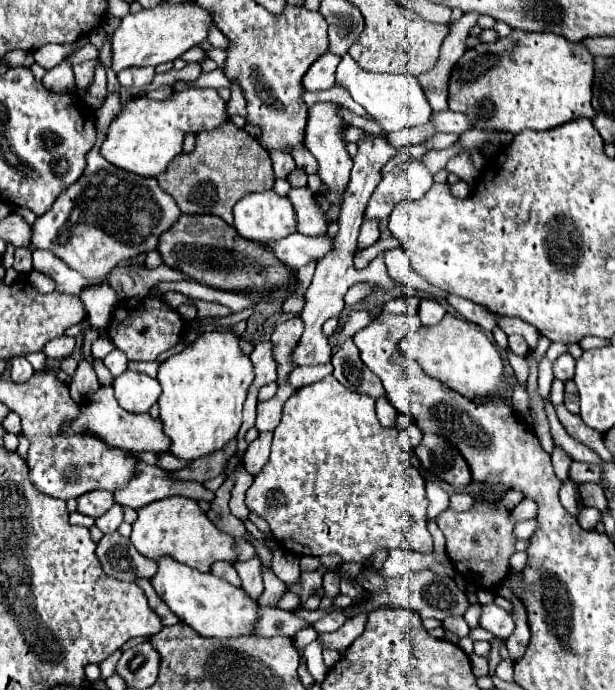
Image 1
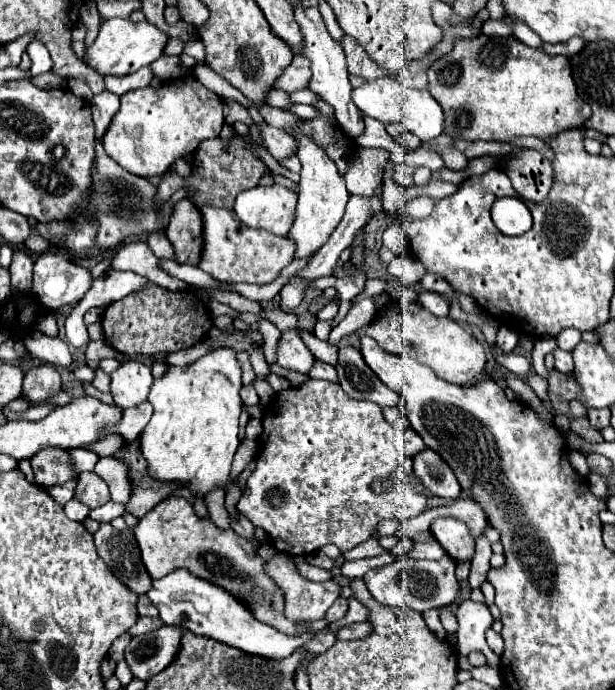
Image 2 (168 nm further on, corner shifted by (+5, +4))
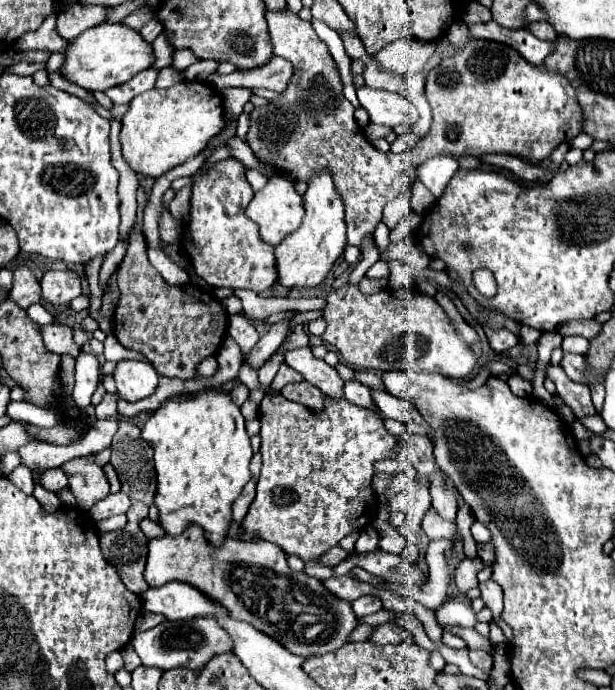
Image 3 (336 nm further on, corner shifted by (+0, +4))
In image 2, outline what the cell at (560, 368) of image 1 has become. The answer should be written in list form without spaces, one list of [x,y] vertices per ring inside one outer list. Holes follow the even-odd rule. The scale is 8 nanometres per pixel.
[[[555,349],[555,369],[561,373],[571,373],[573,371],[573,357],[569,351]]]

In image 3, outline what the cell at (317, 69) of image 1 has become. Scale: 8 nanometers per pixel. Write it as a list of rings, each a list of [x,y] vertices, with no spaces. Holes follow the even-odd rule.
[[[274,57],[268,65],[254,71],[234,71],[230,74],[213,73],[206,83],[214,89],[221,90],[228,87],[243,87],[251,89],[270,89],[282,93],[294,75],[294,67],[290,61],[282,57]]]

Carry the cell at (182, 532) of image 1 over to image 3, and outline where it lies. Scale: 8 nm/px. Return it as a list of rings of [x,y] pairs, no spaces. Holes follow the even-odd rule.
[[[190,525],[176,537],[164,535],[150,539],[144,577],[150,587],[160,587],[174,579],[194,585],[222,603],[234,619],[248,621],[302,657],[338,649],[342,643],[348,643],[348,635],[356,627],[356,617],[350,613],[348,601],[336,599],[318,579],[306,573],[294,573],[286,565],[286,553],[266,541],[224,539],[216,547],[206,539],[202,527]]]

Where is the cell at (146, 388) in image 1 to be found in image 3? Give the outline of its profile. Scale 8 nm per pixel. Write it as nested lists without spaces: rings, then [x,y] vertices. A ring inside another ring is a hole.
[[[120,361],[114,371],[114,379],[120,397],[130,403],[152,395],[158,385],[154,367],[144,361]]]

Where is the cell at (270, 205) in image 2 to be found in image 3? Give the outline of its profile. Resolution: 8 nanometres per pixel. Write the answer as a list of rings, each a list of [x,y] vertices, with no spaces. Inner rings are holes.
[[[274,175],[264,189],[254,193],[246,215],[258,223],[260,237],[276,247],[288,233],[298,229],[302,221],[302,197],[296,193],[294,183]]]

